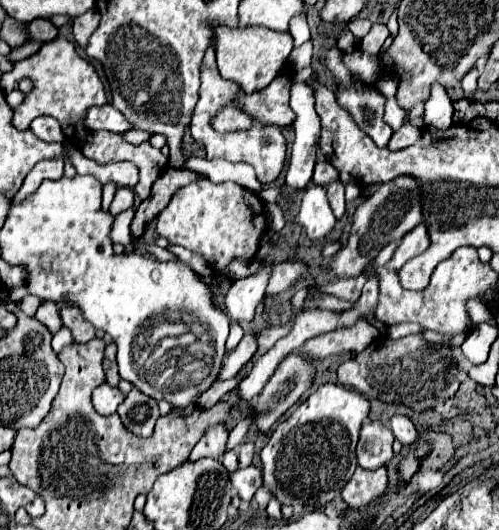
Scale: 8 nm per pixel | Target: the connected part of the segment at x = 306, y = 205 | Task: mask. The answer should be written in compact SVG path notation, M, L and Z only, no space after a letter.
M310 183L308 191L302 197L298 223L304 227L310 241L322 241L336 225L336 217L328 205L326 189Z

